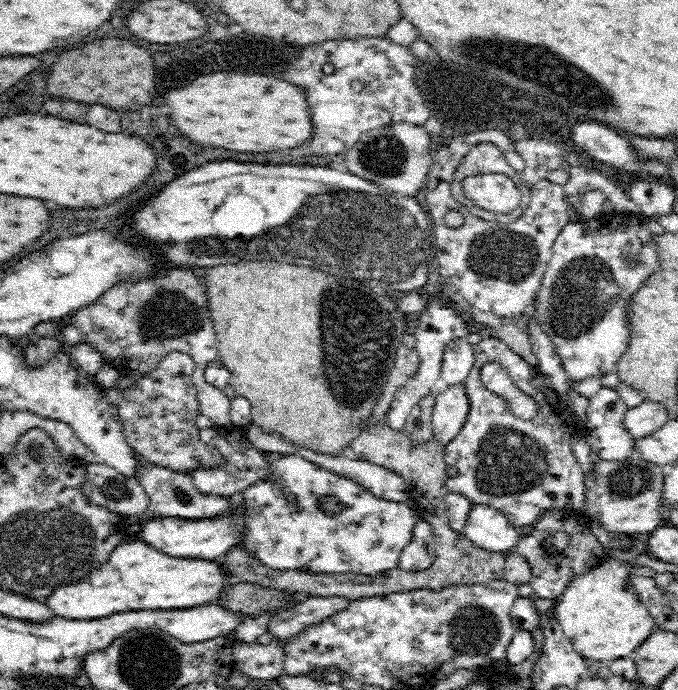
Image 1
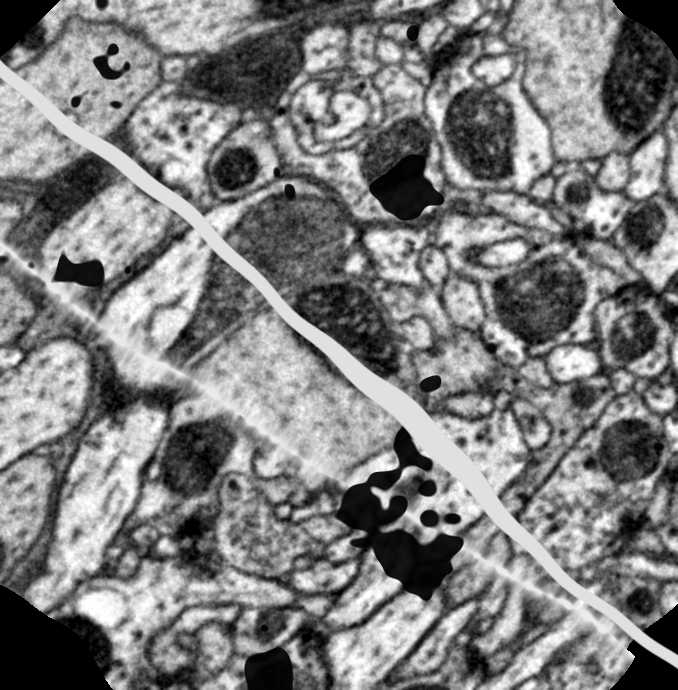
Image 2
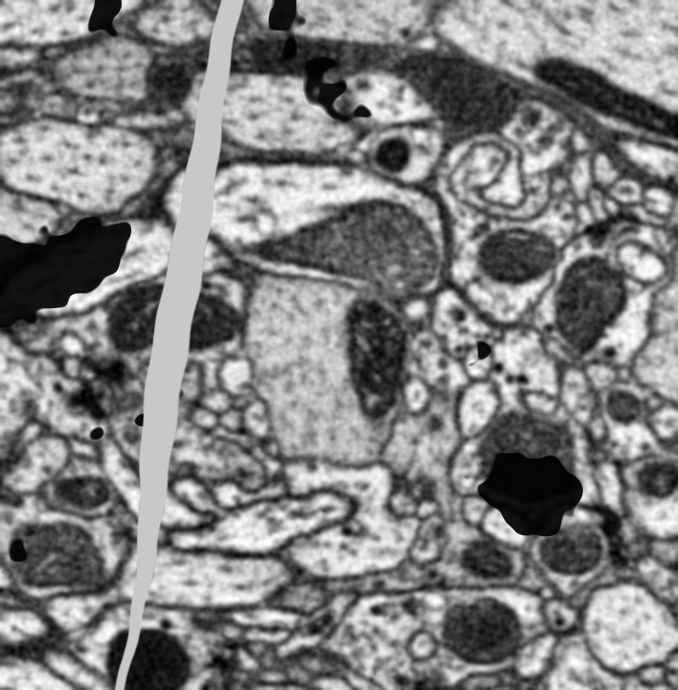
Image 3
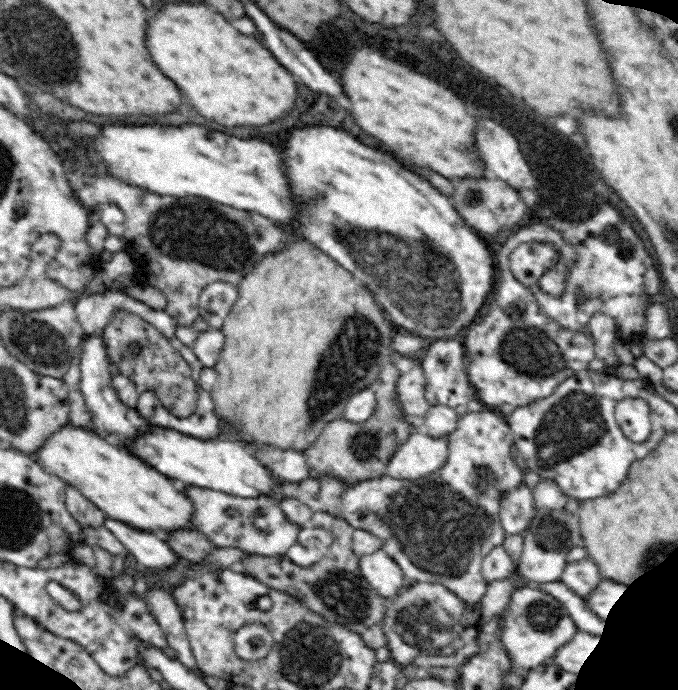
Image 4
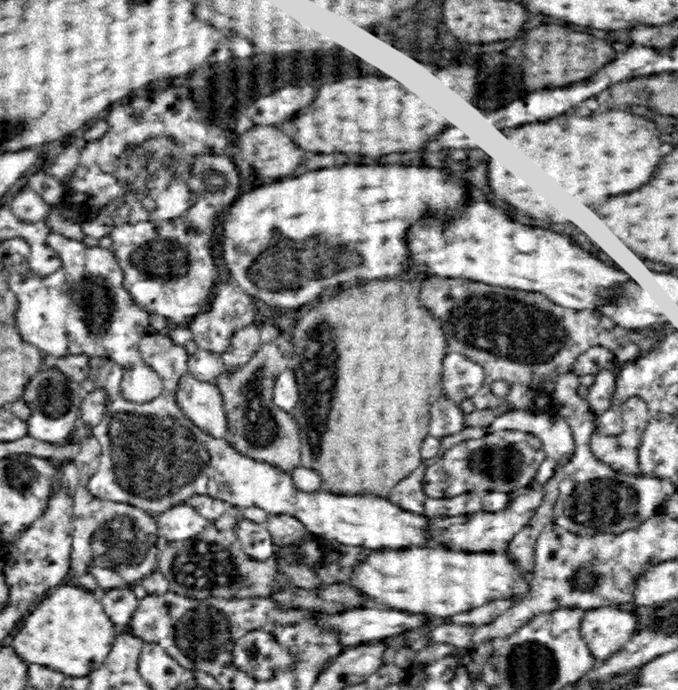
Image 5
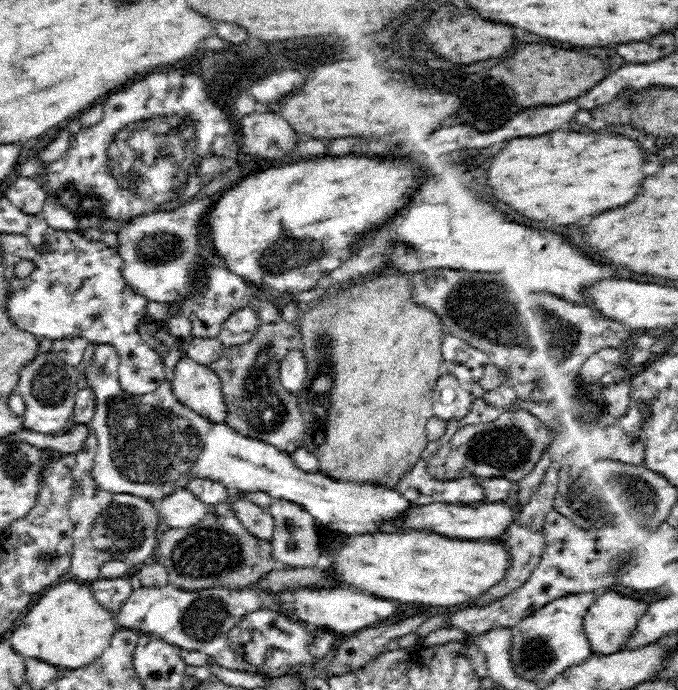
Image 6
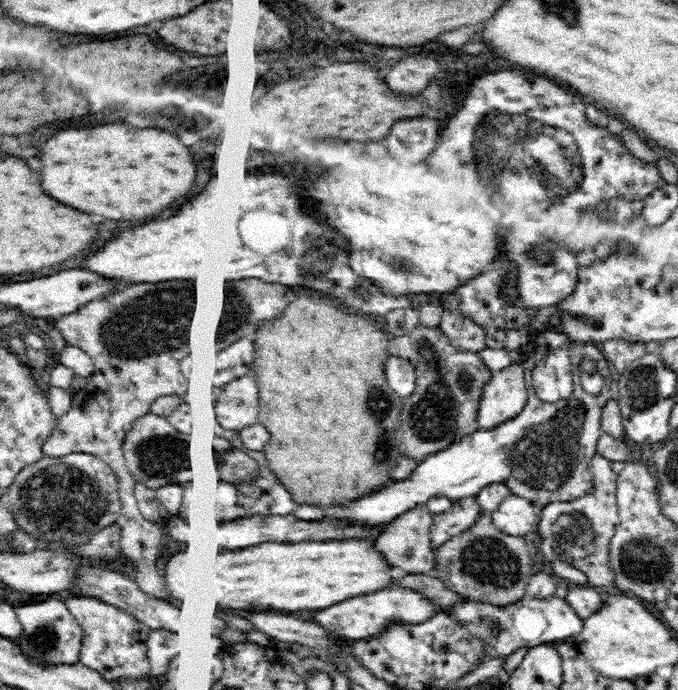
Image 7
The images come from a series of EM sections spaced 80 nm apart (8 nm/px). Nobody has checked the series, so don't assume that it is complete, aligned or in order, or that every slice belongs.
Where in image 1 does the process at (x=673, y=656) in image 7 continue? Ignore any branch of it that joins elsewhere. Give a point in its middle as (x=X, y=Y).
(x=601, y=613)

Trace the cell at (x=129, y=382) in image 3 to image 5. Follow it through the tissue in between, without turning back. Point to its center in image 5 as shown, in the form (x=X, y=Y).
(x=505, y=462)

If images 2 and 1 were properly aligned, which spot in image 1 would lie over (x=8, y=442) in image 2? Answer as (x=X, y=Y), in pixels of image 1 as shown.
(x=40, y=178)

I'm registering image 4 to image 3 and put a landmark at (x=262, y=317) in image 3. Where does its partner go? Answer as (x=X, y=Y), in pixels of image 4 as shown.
(x=268, y=266)

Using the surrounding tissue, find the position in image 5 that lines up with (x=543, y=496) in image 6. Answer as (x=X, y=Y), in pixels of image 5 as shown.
(x=541, y=509)

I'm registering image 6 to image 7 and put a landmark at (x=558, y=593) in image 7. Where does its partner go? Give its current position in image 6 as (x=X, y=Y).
(x=135, y=585)

